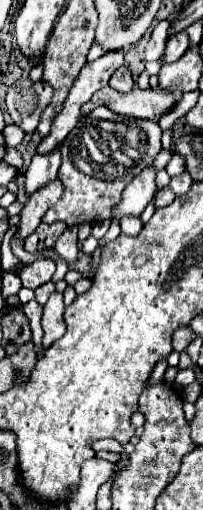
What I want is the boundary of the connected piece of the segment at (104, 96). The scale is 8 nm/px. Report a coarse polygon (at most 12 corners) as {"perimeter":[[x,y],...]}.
{"perimeter":[[106,86],[84,106],[82,116],[98,106],[132,118],[156,120],[174,106],[164,90],[132,90]]}

